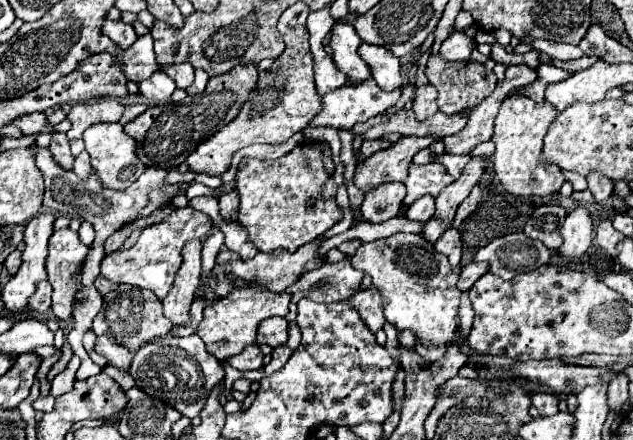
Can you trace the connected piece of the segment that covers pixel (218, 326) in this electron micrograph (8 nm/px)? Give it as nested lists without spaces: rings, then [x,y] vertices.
[[[260,287],[236,289],[226,299],[220,299],[218,303],[204,309],[204,319],[200,321],[196,335],[200,335],[200,339],[206,343],[206,349],[210,355],[214,355],[218,361],[224,361],[230,355],[238,355],[244,347],[254,345],[256,329],[264,319],[284,317],[288,313],[290,299],[292,295],[288,293],[268,293],[268,291],[262,291]]]

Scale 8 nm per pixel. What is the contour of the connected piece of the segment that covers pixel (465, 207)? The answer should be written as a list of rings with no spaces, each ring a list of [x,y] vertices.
[[[476,187],[476,189],[472,189],[472,193],[462,201],[462,205],[460,205],[460,209],[456,211],[456,217],[454,217],[454,221],[452,221],[452,227],[454,227],[454,229],[456,229],[468,215],[474,213],[474,209],[476,209],[478,203],[480,203],[480,197],[482,197],[480,187]]]

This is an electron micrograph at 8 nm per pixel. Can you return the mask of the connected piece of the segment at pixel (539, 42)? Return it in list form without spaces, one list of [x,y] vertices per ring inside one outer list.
[[[534,39],[532,47],[540,49],[542,53],[550,55],[552,59],[560,59],[560,61],[572,61],[572,59],[580,59],[584,53],[580,53],[578,47],[574,45],[564,45],[564,43],[554,43],[554,41],[544,41],[544,39]]]

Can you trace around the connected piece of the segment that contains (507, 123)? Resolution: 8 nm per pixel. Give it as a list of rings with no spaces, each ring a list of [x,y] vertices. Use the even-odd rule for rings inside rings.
[[[516,95],[516,97],[506,97],[502,101],[502,107],[496,117],[494,125],[494,173],[504,185],[504,189],[512,195],[520,197],[544,197],[558,193],[558,189],[564,183],[564,175],[556,165],[542,165],[540,153],[542,153],[542,139],[550,127],[550,123],[556,117],[556,109],[550,103],[536,103],[530,97]]]

